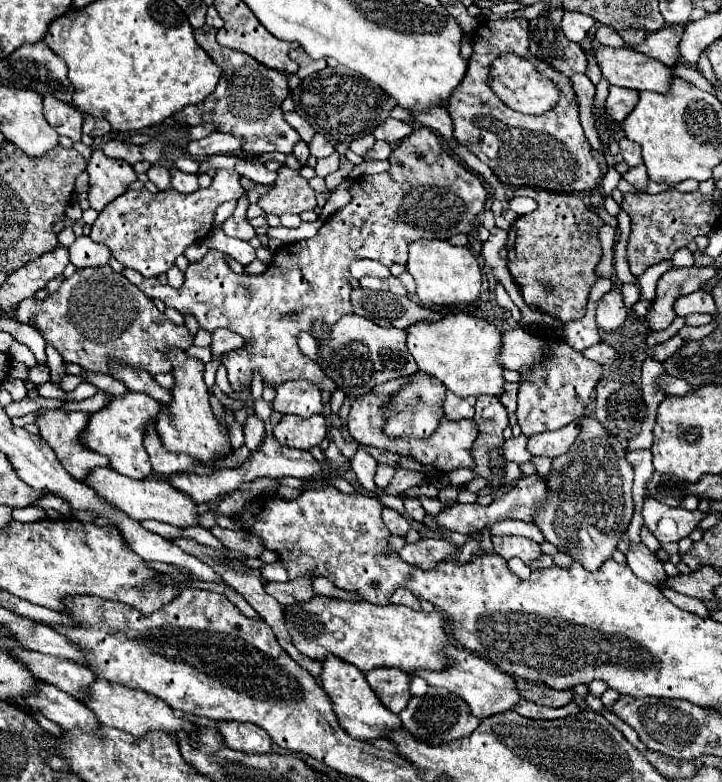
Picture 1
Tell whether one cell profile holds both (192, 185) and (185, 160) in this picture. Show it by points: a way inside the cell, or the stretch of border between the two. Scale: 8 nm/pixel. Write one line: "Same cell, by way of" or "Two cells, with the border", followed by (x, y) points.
Two cells, with the border (174, 164), (178, 169), (180, 169), (180, 171), (183, 171), (184, 173), (192, 173), (192, 175), (197, 175)

